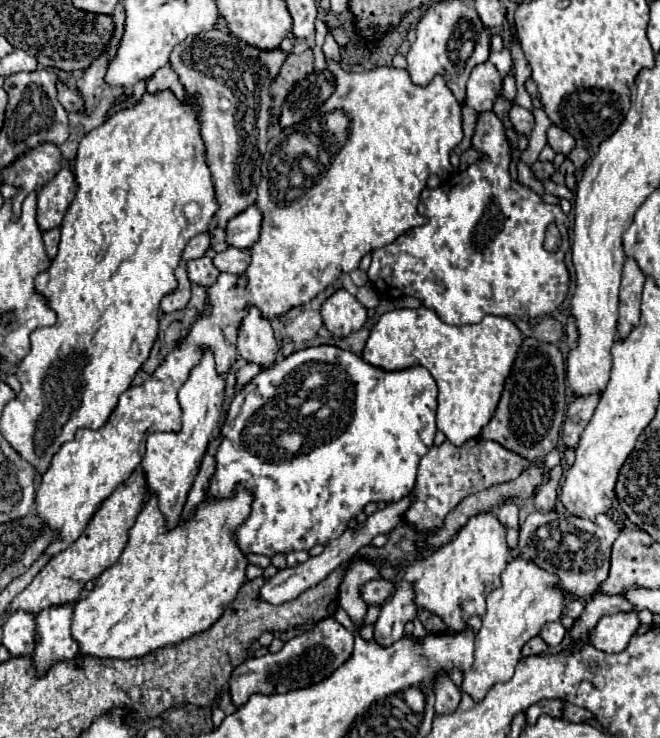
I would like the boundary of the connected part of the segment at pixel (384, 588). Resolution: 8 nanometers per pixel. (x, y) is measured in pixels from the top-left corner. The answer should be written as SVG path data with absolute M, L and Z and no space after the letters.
M376 578L362 586L362 596L366 604L382 604L392 594L392 590L394 590L394 584L390 580Z

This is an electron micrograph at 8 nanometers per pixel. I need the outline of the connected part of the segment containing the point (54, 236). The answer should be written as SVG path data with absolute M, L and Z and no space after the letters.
M52 228L52 230L46 230L44 232L44 244L46 244L46 254L50 258L56 256L56 250L58 250L58 240L60 240L60 228Z

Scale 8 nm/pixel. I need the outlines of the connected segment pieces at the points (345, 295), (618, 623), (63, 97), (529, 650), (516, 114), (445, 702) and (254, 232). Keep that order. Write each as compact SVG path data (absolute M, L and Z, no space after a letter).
M340 288L336 290L320 308L326 328L334 336L348 336L350 332L356 332L366 322L368 314L366 308L352 296L348 290Z
M620 612L602 616L598 624L590 630L592 646L604 652L622 652L630 638L636 634L640 622L636 612Z
M58 84L58 100L68 112L82 112L82 98L74 94L66 84Z
M536 636L536 638L532 638L530 642L526 642L526 646L522 648L522 656L534 656L534 654L544 654L548 650L548 646L546 646L546 642L540 638L540 636Z
M512 106L510 120L514 124L514 130L522 136L530 136L530 130L534 128L534 114L522 106Z
M442 676L436 684L436 712L438 714L450 714L458 708L462 698L462 692L454 686L454 682L448 676Z
M258 206L246 208L242 214L232 218L226 228L226 240L236 248L248 248L258 242L262 226L262 212L258 212Z

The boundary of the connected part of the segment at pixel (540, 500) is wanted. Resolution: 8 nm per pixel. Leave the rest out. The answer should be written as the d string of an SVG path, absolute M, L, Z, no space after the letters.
M556 466L550 470L550 476L548 476L548 482L544 482L536 496L534 496L534 502L538 508L544 508L544 510L554 510L556 508L556 496L558 496L558 482L562 478L562 468Z

